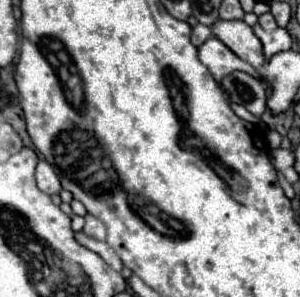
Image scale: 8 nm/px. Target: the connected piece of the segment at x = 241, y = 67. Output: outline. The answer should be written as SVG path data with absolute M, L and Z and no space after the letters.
M217 37L207 39L201 47L199 47L199 61L211 71L211 75L221 81L225 75L233 73L233 71L243 71L249 73L253 77L257 77L257 71L247 65L243 59L239 59L225 43L221 43Z

